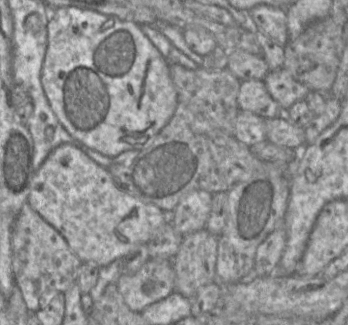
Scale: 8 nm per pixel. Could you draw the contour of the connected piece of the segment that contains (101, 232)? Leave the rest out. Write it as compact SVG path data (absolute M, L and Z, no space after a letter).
M69 144L55 147L42 163L32 180L27 204L65 238L71 250L82 262L94 263L99 268L146 245L155 232L169 222L168 213L123 191L107 168Z

